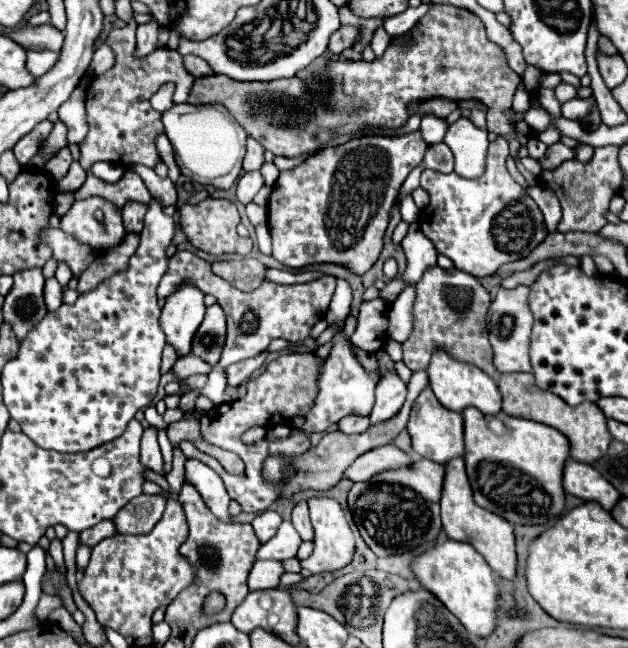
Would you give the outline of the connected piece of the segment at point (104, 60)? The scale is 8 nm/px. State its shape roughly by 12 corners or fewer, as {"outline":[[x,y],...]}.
{"outline":[[103,42],[91,60],[93,76],[105,74],[115,62],[113,50]]}

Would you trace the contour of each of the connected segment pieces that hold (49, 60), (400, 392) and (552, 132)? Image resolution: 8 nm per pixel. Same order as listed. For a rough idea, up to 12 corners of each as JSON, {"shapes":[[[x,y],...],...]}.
{"shapes":[[[27,52],[27,68],[37,78],[49,72],[59,52]],[[383,374],[375,390],[371,424],[397,416],[407,386],[397,374]],[[550,123],[537,137],[547,146],[559,142],[561,133]]]}

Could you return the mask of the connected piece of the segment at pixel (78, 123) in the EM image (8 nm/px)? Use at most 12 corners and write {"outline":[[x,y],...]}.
{"outline":[[81,86],[59,108],[69,128],[67,144],[87,136],[85,90]]}

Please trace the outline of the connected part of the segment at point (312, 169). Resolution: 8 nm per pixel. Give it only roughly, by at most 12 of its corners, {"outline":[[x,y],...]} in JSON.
{"outline":[[365,136],[281,172],[273,258],[365,274],[423,160]]}

